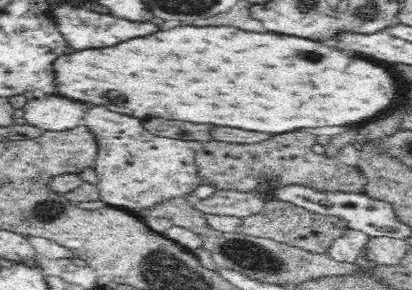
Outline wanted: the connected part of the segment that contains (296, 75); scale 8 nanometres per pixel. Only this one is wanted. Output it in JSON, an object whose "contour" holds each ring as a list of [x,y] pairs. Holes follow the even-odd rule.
{"contour":[[[174,26],[168,30],[156,30],[152,34],[146,36],[134,36],[128,38],[124,42],[118,42],[114,46],[102,46],[102,48],[82,48],[82,50],[72,50],[68,54],[59,54],[54,58],[54,62],[50,63],[51,84],[54,84],[55,94],[66,97],[70,100],[78,100],[78,102],[94,102],[96,106],[104,106],[112,112],[118,114],[130,114],[132,118],[146,120],[148,116],[160,116],[160,118],[168,118],[168,120],[184,120],[184,122],[194,122],[194,124],[216,124],[216,126],[230,126],[230,128],[242,128],[242,130],[254,130],[258,132],[272,132],[273,135],[282,134],[282,132],[292,132],[292,130],[300,130],[300,128],[320,128],[320,126],[344,126],[344,124],[352,124],[358,122],[362,118],[374,116],[380,110],[384,110],[388,104],[391,104],[396,96],[396,88],[392,78],[388,76],[386,70],[382,70],[380,66],[374,66],[372,62],[366,60],[358,60],[358,58],[350,58],[344,52],[326,48],[318,42],[310,42],[306,38],[296,38],[296,36],[286,36],[286,34],[274,34],[274,32],[244,32],[238,30],[234,26]],[[304,50],[312,50],[318,54],[318,62],[304,62],[302,52]]]}

